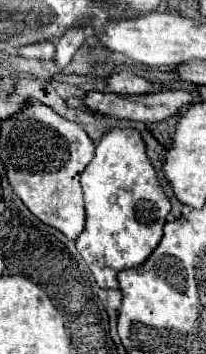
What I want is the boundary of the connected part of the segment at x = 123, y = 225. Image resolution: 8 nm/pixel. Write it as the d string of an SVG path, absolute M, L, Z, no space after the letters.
M109 130L97 144L95 158L81 174L81 186L85 194L87 224L77 238L77 250L91 268L97 284L103 290L117 290L117 274L125 268L141 266L157 248L171 202L159 188L137 130Z

